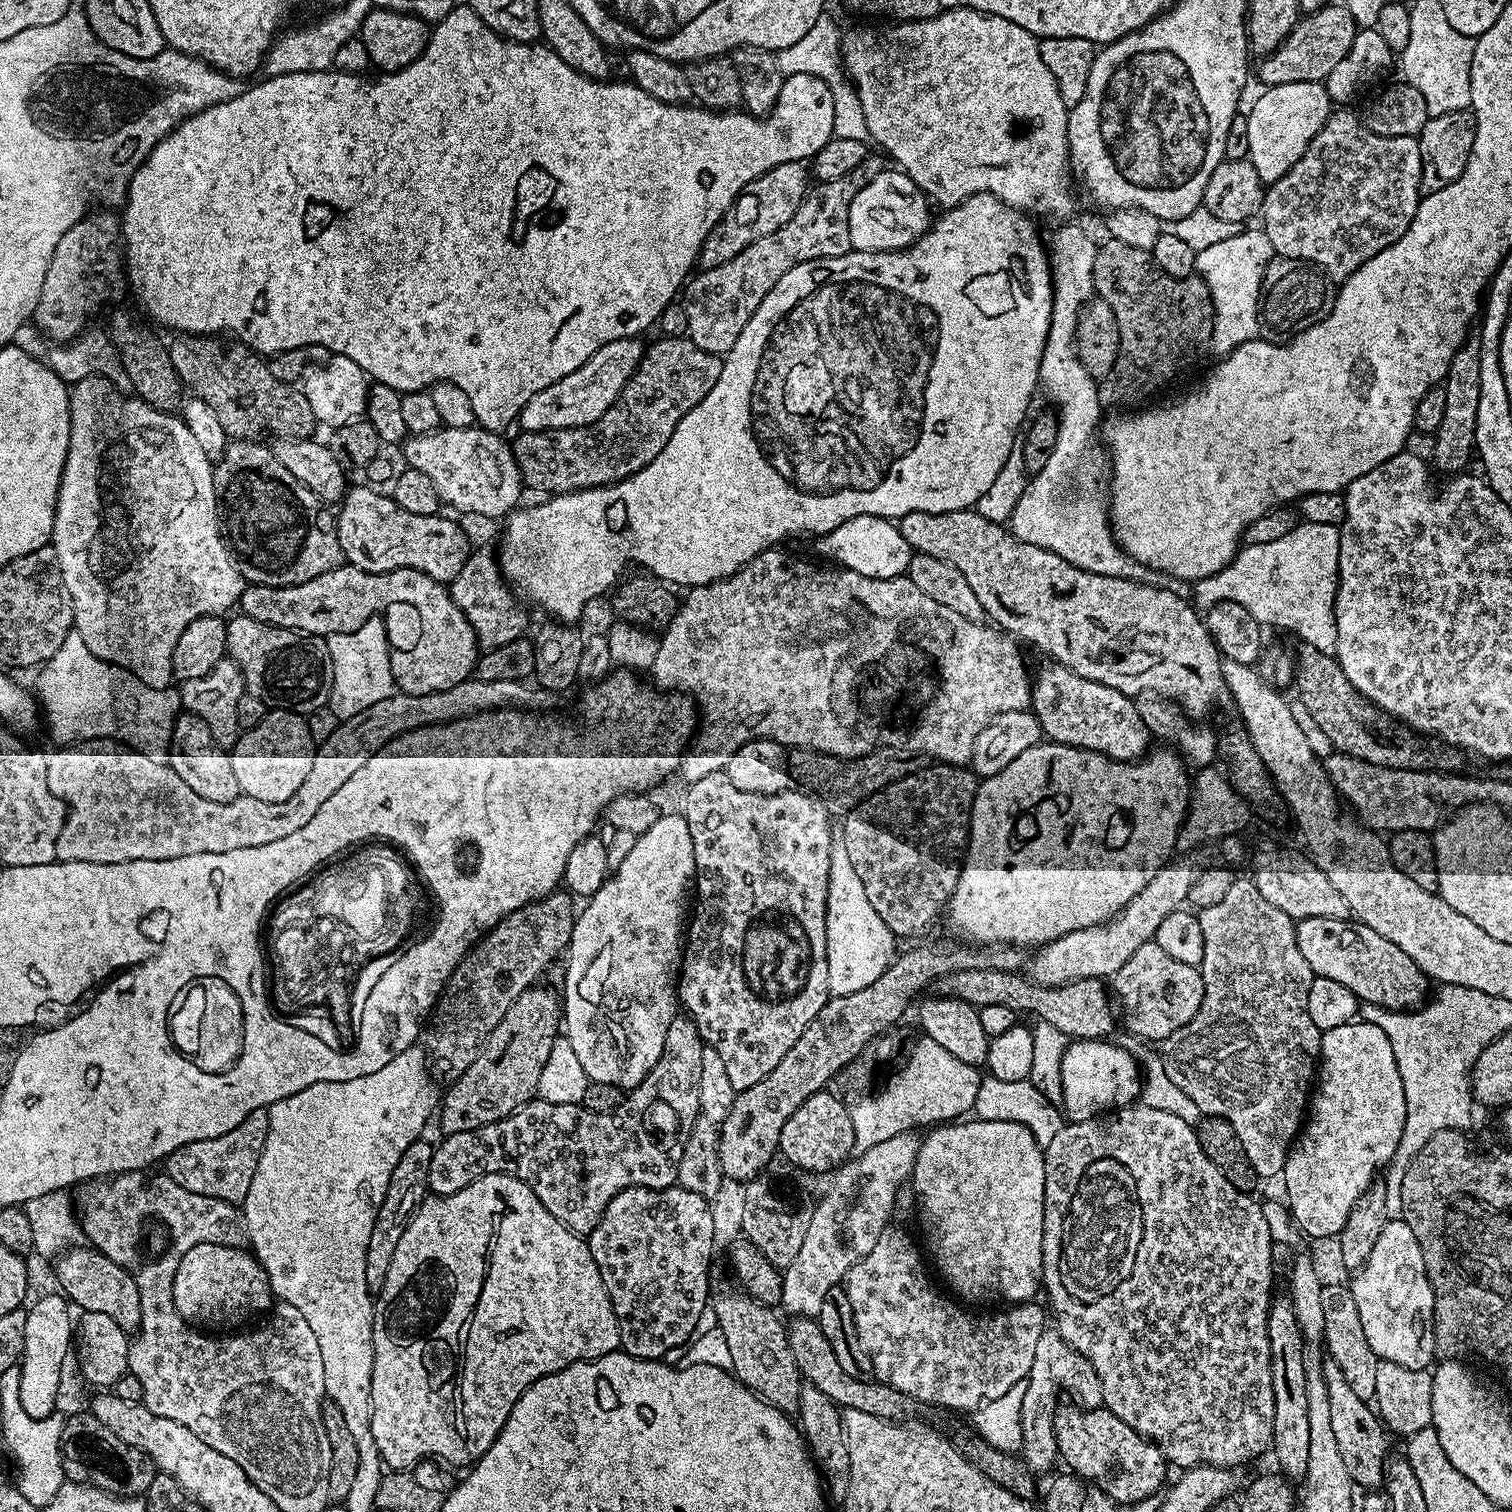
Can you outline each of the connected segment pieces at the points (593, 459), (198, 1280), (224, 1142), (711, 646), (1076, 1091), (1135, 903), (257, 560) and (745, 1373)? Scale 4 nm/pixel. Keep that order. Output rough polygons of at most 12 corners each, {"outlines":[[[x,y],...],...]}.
{"outlines":[[[645,347],[585,428],[519,433],[525,489],[604,488],[662,454],[724,362]],[[196,1244],[178,1262],[174,1306],[232,1330],[273,1304],[251,1251]],[[247,1123],[163,1161],[182,1190],[243,1205],[262,1158]],[[779,547],[688,588],[657,689],[685,785],[751,740],[856,760],[852,690],[940,658],[915,753],[1032,702],[1007,632]],[[1072,1040],[1060,1063],[1062,1112],[1086,1120],[1142,1096],[1135,1055]],[[1169,862],[1106,924],[1026,960],[1038,986],[1104,980],[1187,901],[1197,869]],[[255,439],[212,470],[249,585],[345,563],[336,518]],[[724,1280],[710,1305],[732,1375],[767,1404],[800,1407],[785,1321]]]}

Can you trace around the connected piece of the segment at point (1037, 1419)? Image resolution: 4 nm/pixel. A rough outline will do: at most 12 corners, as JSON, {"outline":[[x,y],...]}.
{"outline":[[1045,1327],[1022,1394],[1020,1447],[1033,1473],[1057,1463],[1060,1388],[1103,1405],[1094,1366]]}

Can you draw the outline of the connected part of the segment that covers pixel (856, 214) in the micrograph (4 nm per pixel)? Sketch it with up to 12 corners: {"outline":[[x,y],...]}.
{"outline":[[903,170],[879,172],[850,206],[857,252],[911,248],[930,201]]}

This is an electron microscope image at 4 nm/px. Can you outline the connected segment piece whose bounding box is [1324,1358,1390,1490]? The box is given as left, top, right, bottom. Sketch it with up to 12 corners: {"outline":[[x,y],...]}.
{"outline":[[1342,1366],[1324,1381],[1346,1474],[1375,1490],[1390,1456],[1373,1405],[1354,1394]]}

